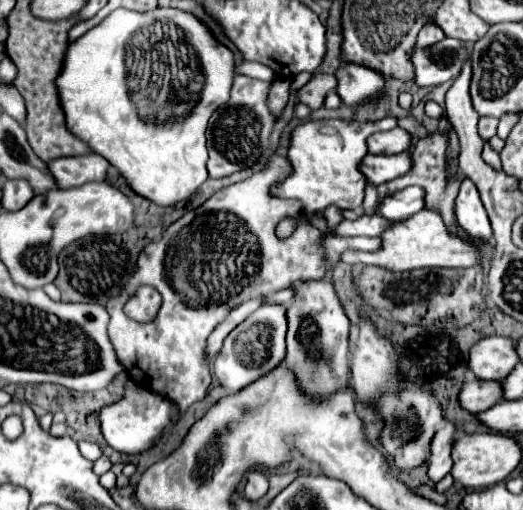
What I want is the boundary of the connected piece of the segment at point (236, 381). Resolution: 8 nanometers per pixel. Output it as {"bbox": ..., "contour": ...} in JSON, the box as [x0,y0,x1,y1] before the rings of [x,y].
{"bbox":[214,304,286,394],"contour":[[[264,304],[254,314],[250,314],[242,324],[238,324],[238,328],[234,328],[230,336],[224,340],[224,346],[214,360],[214,374],[228,394],[238,394],[254,380],[278,368],[278,364],[284,362],[284,356],[286,356],[286,308],[280,304]]]}

